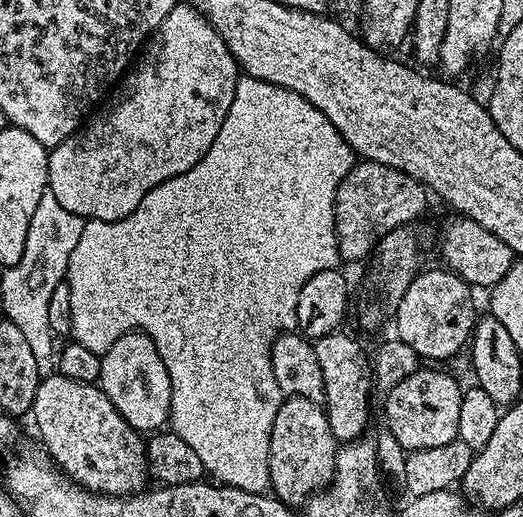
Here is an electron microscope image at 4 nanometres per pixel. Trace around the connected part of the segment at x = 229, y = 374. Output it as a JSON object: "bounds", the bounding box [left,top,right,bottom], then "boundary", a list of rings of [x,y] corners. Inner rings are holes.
{"bounds":[66,75,353,492],"boundary":[[[241,75],[236,82],[234,102],[230,102],[230,110],[226,110],[222,130],[218,130],[218,138],[214,138],[204,157],[190,166],[190,170],[154,186],[154,190],[150,190],[150,194],[146,194],[146,198],[142,198],[142,202],[138,202],[136,209],[126,218],[85,220],[78,246],[70,254],[66,283],[70,286],[71,339],[86,346],[86,350],[103,354],[110,350],[110,346],[114,346],[114,342],[118,342],[118,338],[122,338],[122,334],[145,332],[154,346],[158,346],[158,354],[166,366],[166,374],[170,374],[172,397],[168,419],[171,431],[176,432],[198,454],[205,473],[225,488],[247,492],[269,491],[270,430],[274,426],[274,414],[278,414],[282,399],[278,381],[274,379],[272,344],[280,333],[291,332],[296,328],[298,294],[302,294],[302,286],[306,286],[306,282],[310,282],[314,274],[322,274],[322,270],[330,270],[341,263],[334,222],[334,202],[338,186],[342,178],[346,178],[353,163],[352,149],[348,147],[342,134],[334,130],[330,118],[326,118],[322,110],[288,88],[262,82],[253,76]]]}

